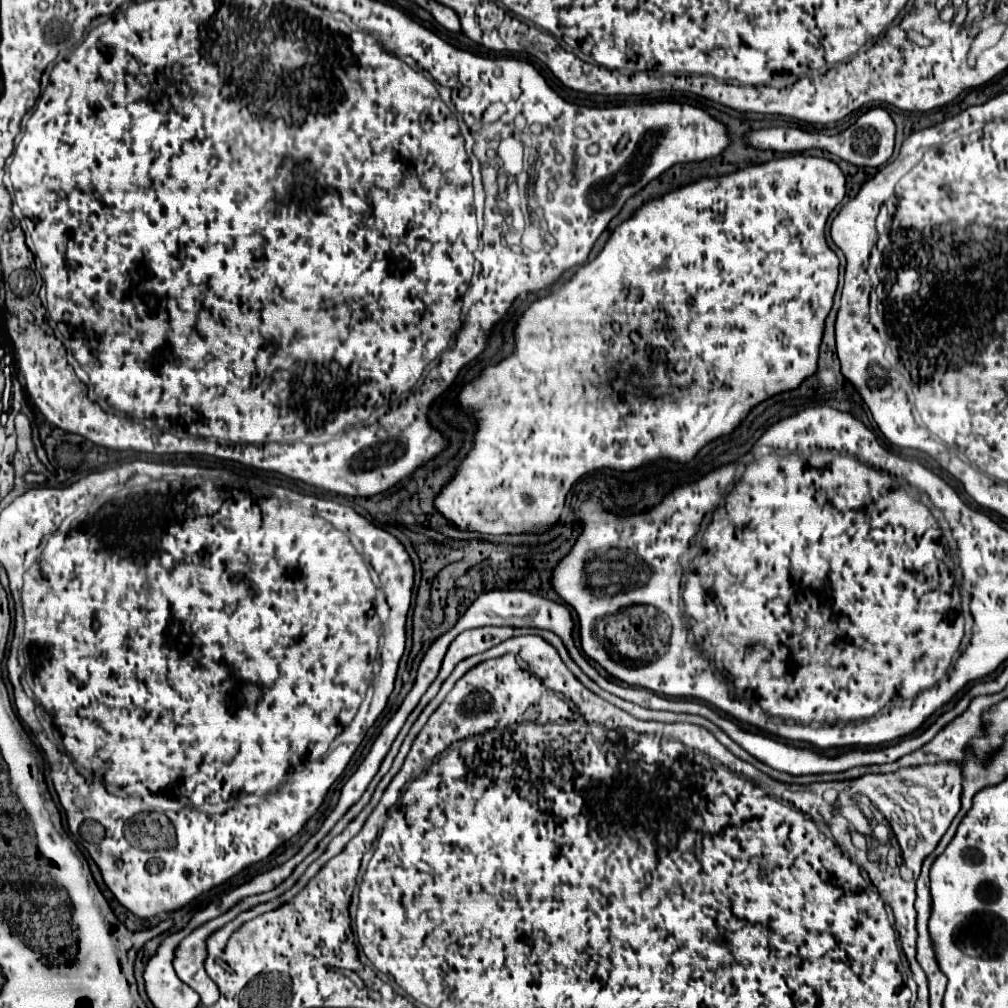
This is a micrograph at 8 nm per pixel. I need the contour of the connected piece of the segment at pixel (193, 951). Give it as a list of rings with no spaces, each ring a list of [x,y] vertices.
[[[275,886],[271,892],[263,892],[263,894],[257,894],[257,896],[247,896],[247,898],[243,898],[243,900],[237,902],[233,908],[229,908],[225,914],[221,914],[221,916],[217,916],[217,918],[201,924],[199,928],[195,928],[195,930],[193,930],[189,936],[185,936],[185,938],[181,940],[181,944],[175,948],[175,956],[173,956],[175,974],[177,974],[187,986],[191,986],[191,988],[201,996],[201,1004],[203,1004],[203,1006],[213,1006],[213,1004],[217,1002],[217,998],[219,998],[219,988],[217,988],[217,984],[207,976],[205,966],[203,966],[203,962],[205,962],[205,958],[207,958],[205,938],[207,938],[211,932],[215,932],[217,928],[221,928],[223,924],[227,924],[229,920],[233,920],[237,914],[241,914],[241,912],[245,912],[245,910],[249,910],[249,908],[261,904],[261,902],[267,902],[267,900],[271,900],[271,898],[277,898],[277,896],[279,896],[279,892],[277,892],[277,886]]]

